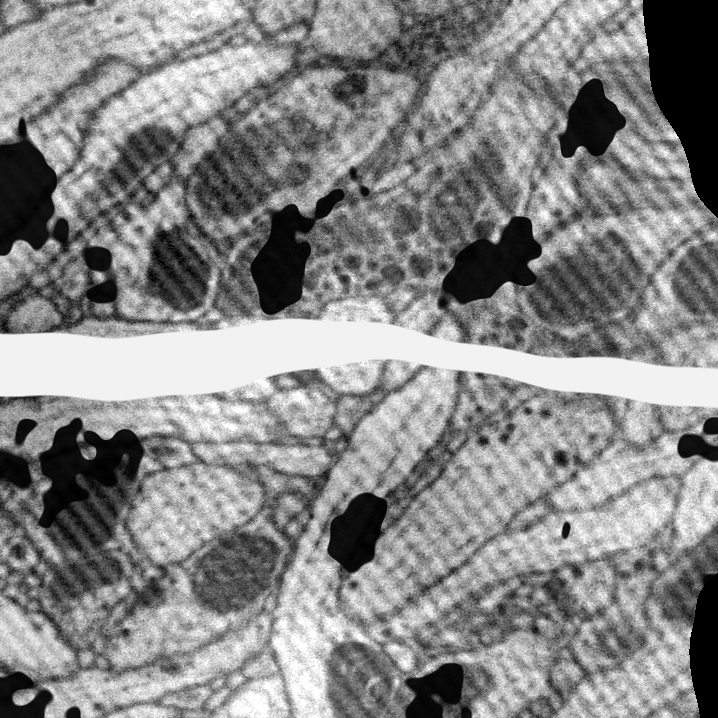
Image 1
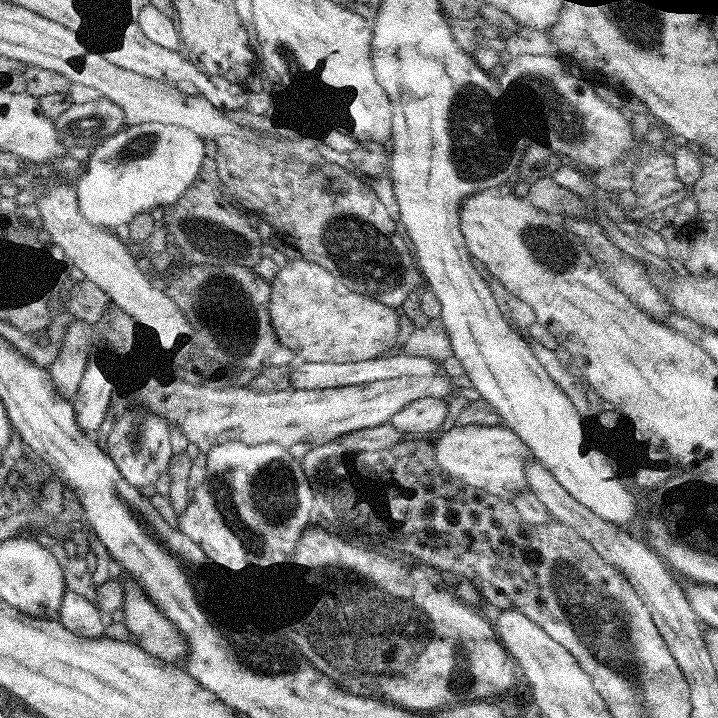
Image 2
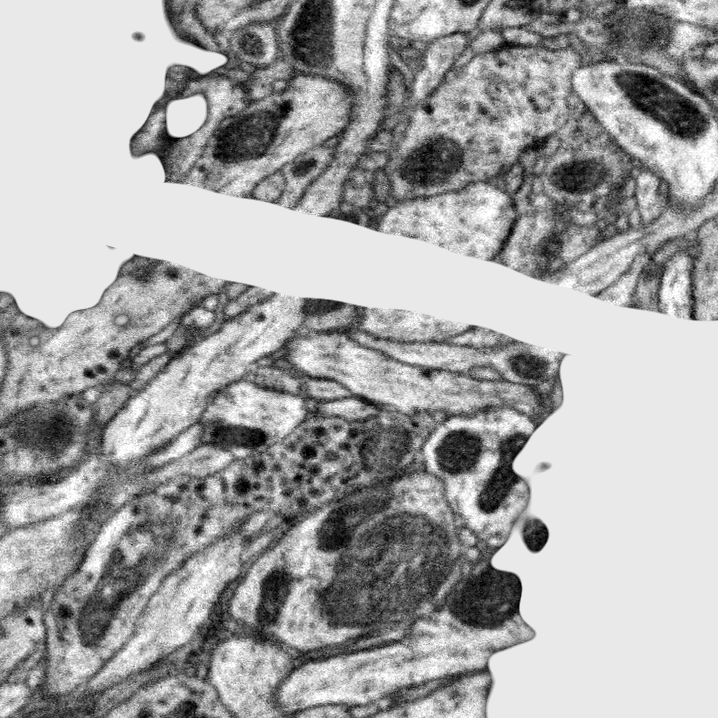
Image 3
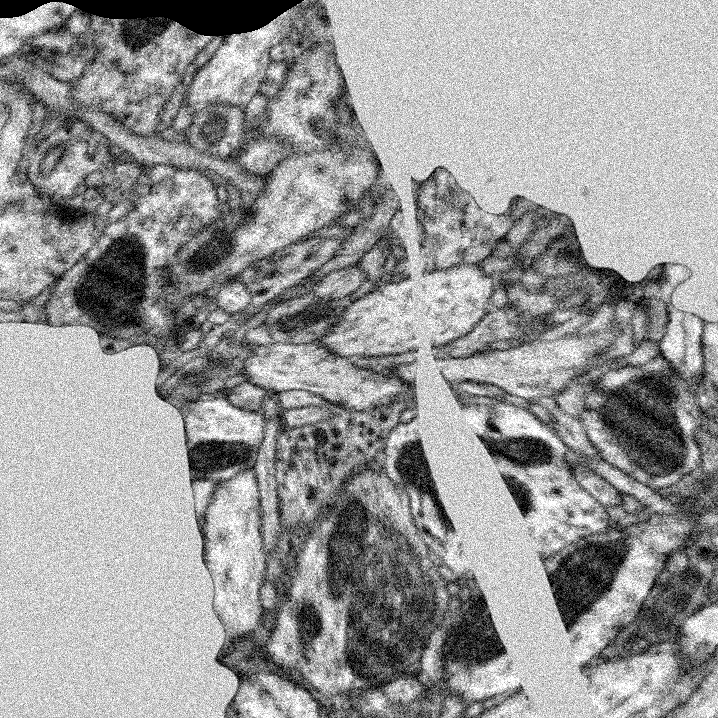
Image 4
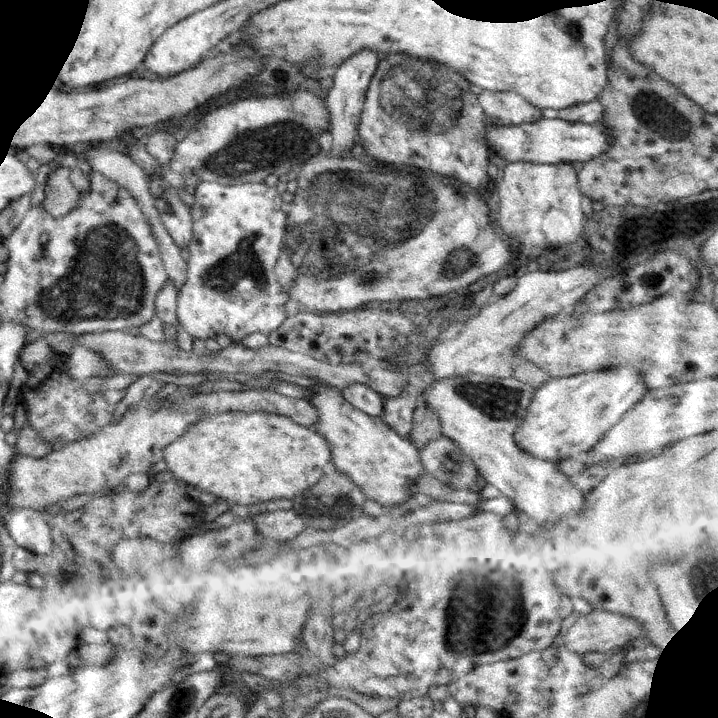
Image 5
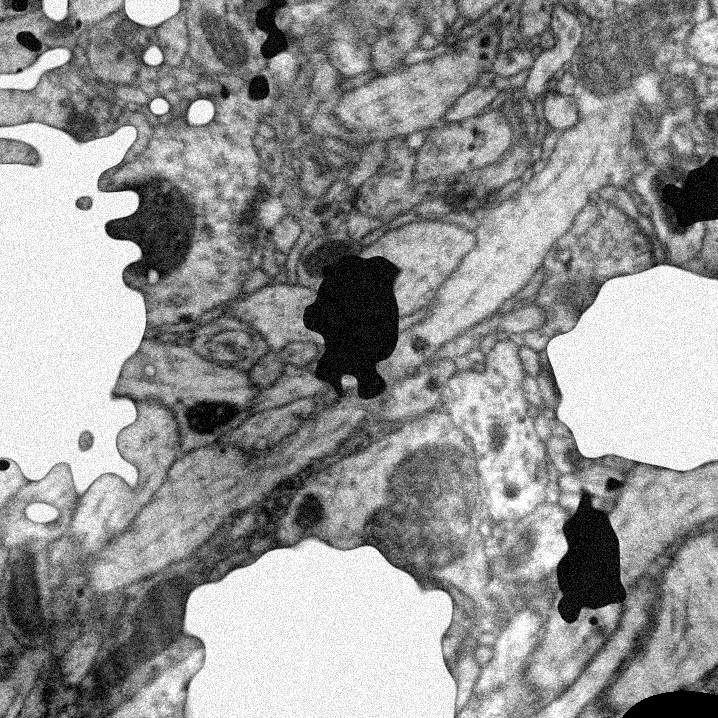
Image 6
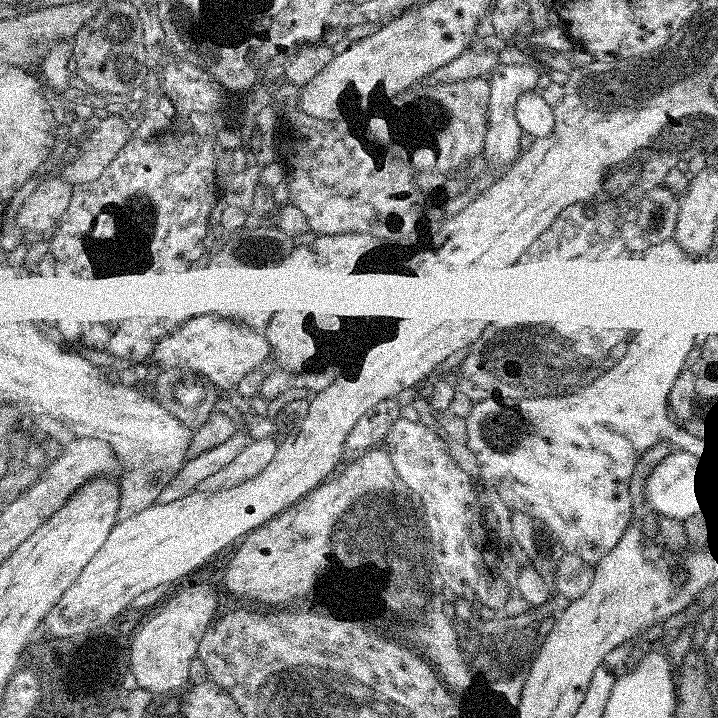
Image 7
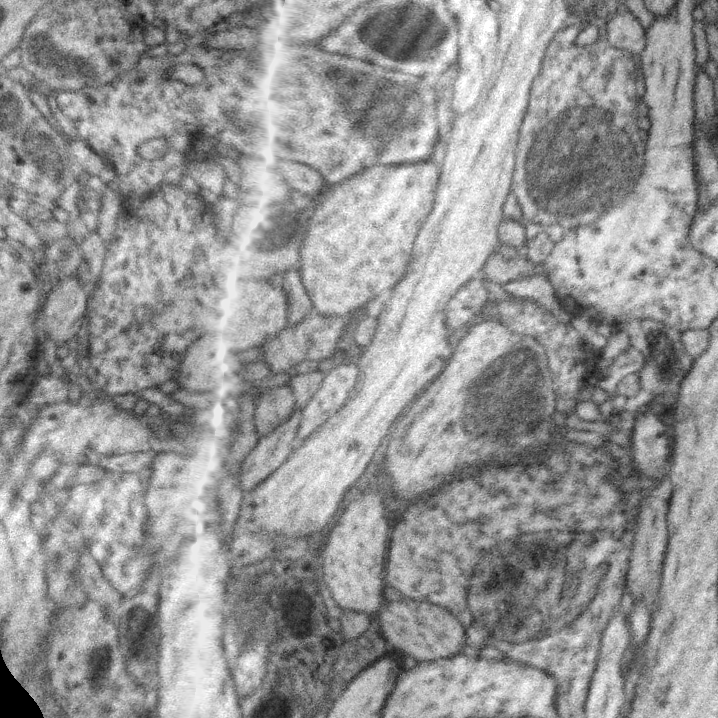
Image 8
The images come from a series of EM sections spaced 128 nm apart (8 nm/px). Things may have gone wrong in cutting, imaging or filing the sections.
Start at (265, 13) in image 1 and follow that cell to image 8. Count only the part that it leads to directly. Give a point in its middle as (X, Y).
(425, 631)

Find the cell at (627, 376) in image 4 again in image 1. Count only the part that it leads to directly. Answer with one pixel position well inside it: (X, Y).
(32, 316)

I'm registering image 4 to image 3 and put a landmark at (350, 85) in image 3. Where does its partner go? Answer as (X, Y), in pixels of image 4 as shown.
(323, 175)

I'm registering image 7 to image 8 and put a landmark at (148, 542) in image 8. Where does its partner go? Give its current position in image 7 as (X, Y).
(32, 510)

